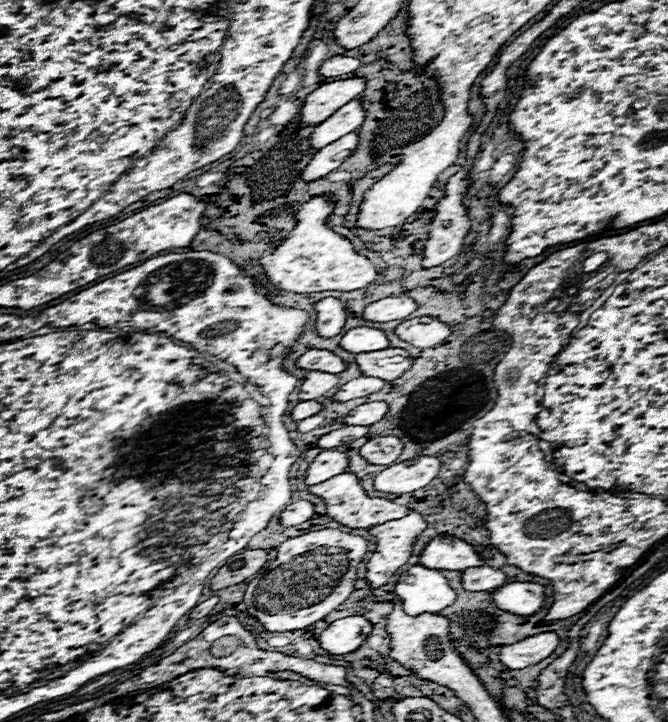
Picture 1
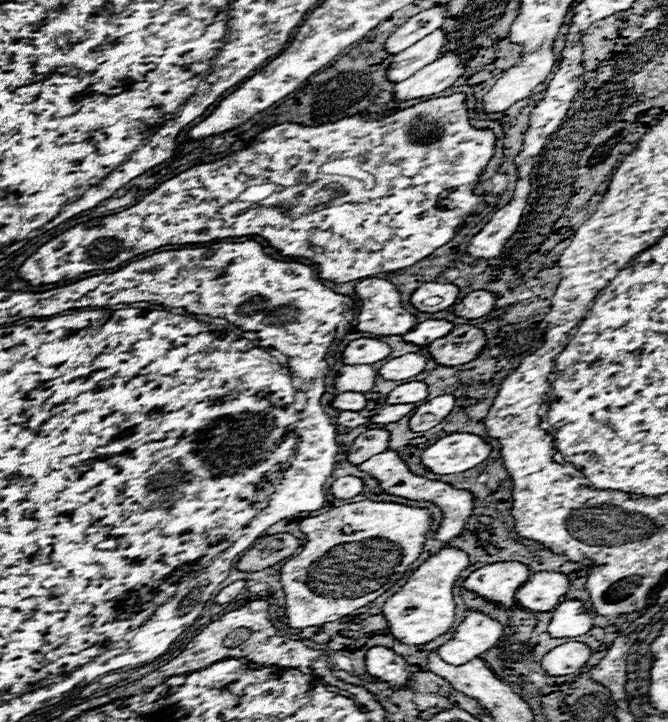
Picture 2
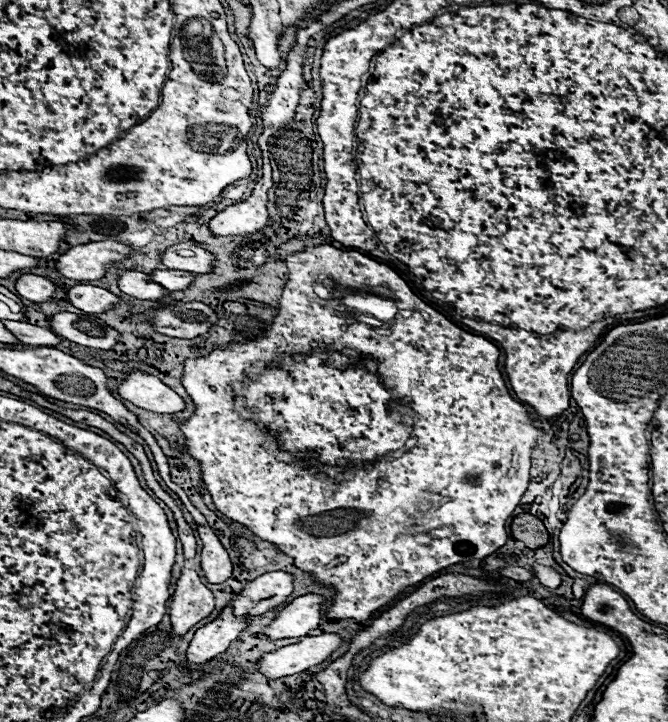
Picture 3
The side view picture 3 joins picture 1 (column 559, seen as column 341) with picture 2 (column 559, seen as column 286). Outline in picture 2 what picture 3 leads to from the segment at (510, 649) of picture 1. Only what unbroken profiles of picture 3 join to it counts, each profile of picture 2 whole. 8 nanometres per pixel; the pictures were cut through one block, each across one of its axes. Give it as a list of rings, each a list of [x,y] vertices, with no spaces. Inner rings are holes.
[[[566,642],[544,654],[540,664],[544,672],[550,676],[568,676],[574,674],[578,668],[582,668],[588,662],[590,654],[592,654],[590,646],[582,642]]]

